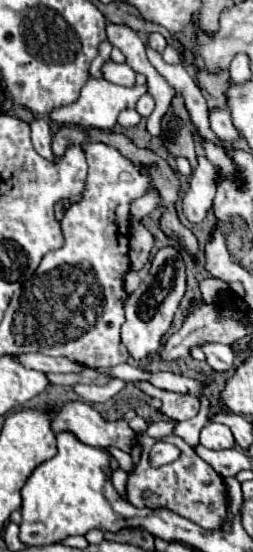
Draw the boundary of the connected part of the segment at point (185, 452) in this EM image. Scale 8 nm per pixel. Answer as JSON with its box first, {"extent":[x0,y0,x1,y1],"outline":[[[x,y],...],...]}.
{"extent":[128,436,226,530],"outline":[[[140,436],[138,444],[142,446],[142,458],[134,470],[134,474],[128,476],[128,500],[136,508],[152,508],[154,504],[160,504],[162,508],[168,508],[170,512],[188,518],[196,522],[198,526],[206,530],[220,530],[224,516],[226,516],[226,486],[224,480],[214,472],[212,466],[208,466],[180,436],[164,436],[164,442],[172,442],[180,448],[180,458],[172,464],[164,466],[150,466],[150,450],[156,444],[154,438]]]}

